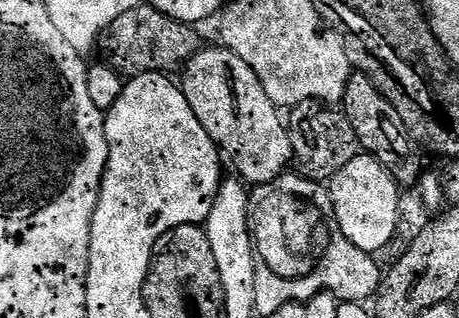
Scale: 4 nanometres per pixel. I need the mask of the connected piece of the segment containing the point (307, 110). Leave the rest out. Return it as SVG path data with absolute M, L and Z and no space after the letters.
M304 101L289 113L292 114L286 117L286 128L292 148L292 161L306 176L327 182L336 176L338 170L346 167L352 157L361 152L355 129L346 113L339 108L328 103Z

